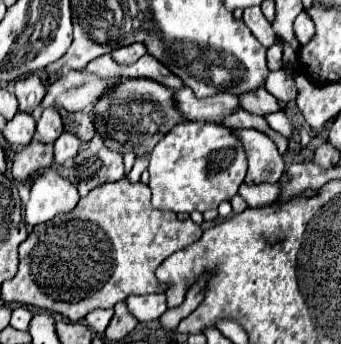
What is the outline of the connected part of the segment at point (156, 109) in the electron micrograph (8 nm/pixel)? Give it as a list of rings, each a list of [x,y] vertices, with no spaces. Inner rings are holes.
[[[123,78],[117,90],[111,90],[95,106],[95,128],[103,136],[103,142],[109,150],[121,154],[133,152],[135,156],[149,154],[161,136],[167,134],[175,124],[183,122],[179,110],[173,106],[173,90],[149,82],[149,80],[131,80]]]

